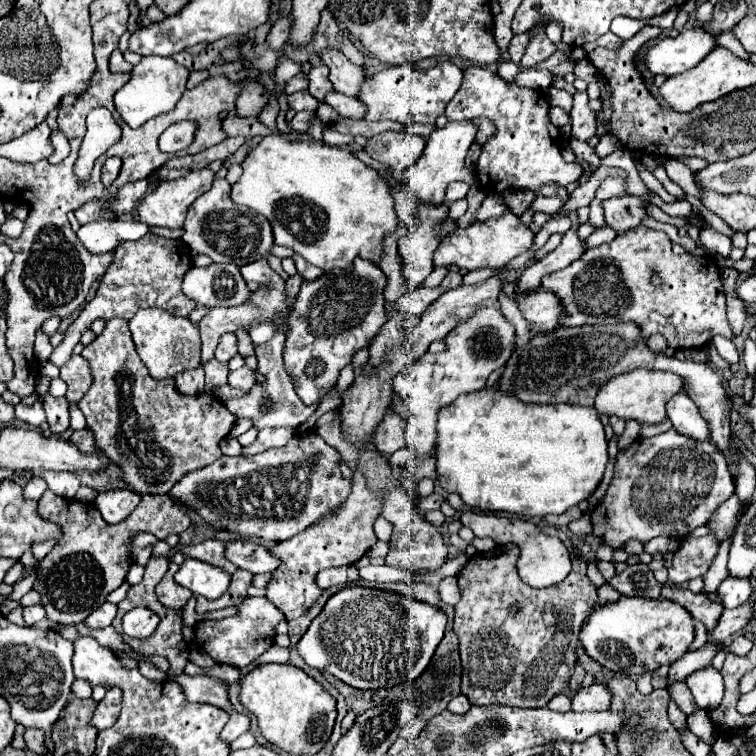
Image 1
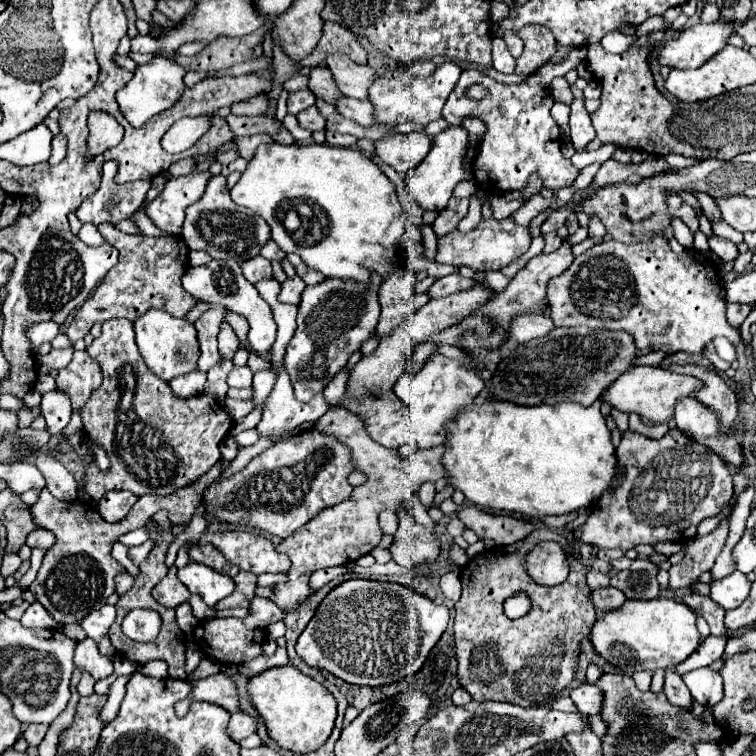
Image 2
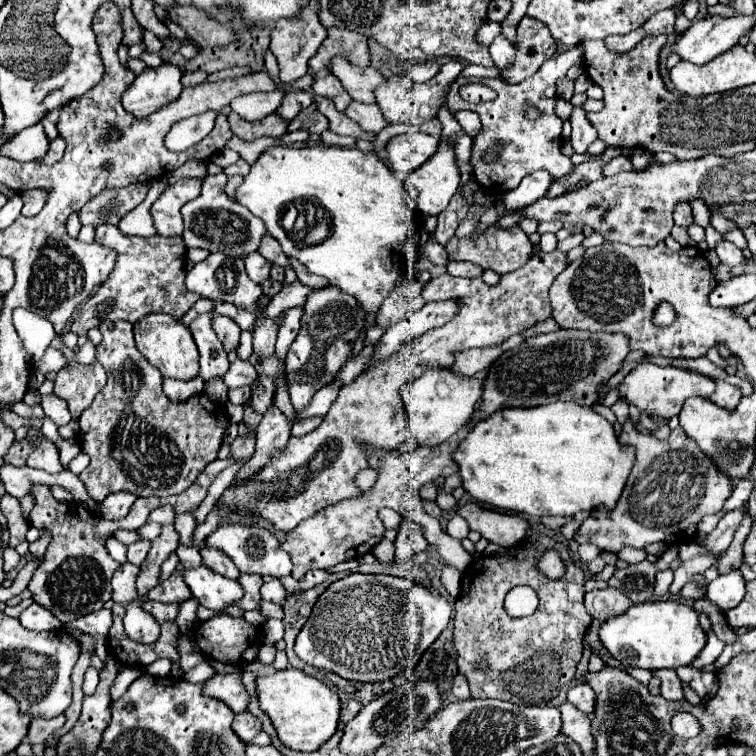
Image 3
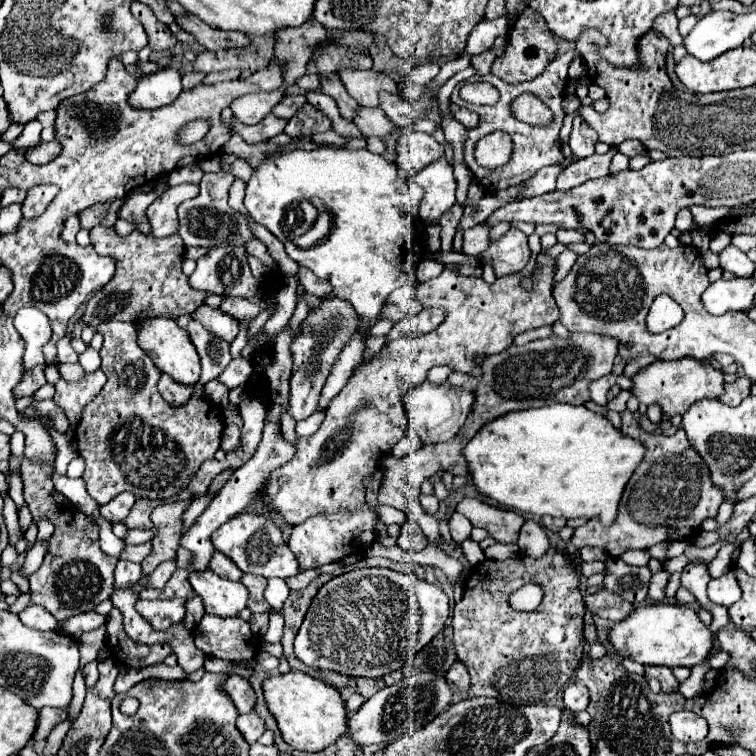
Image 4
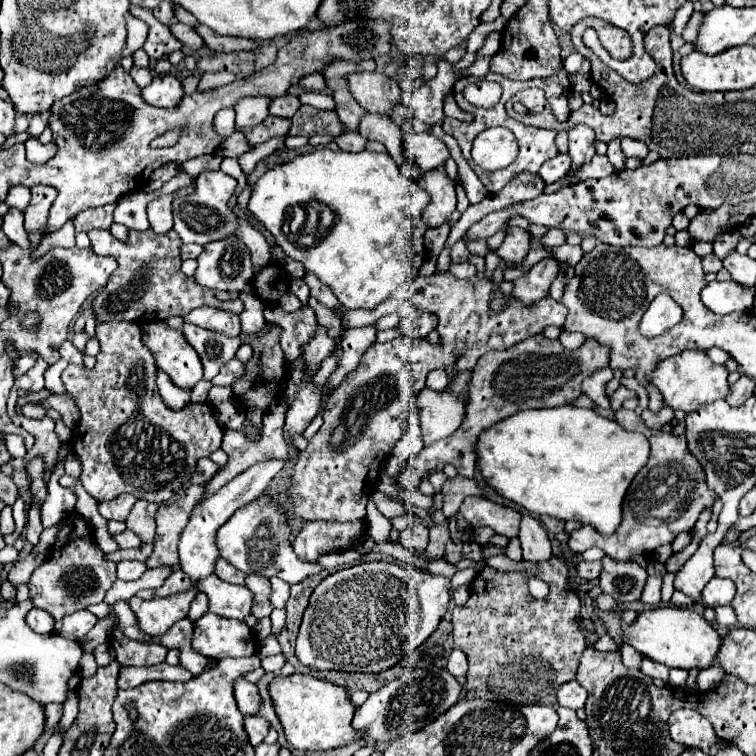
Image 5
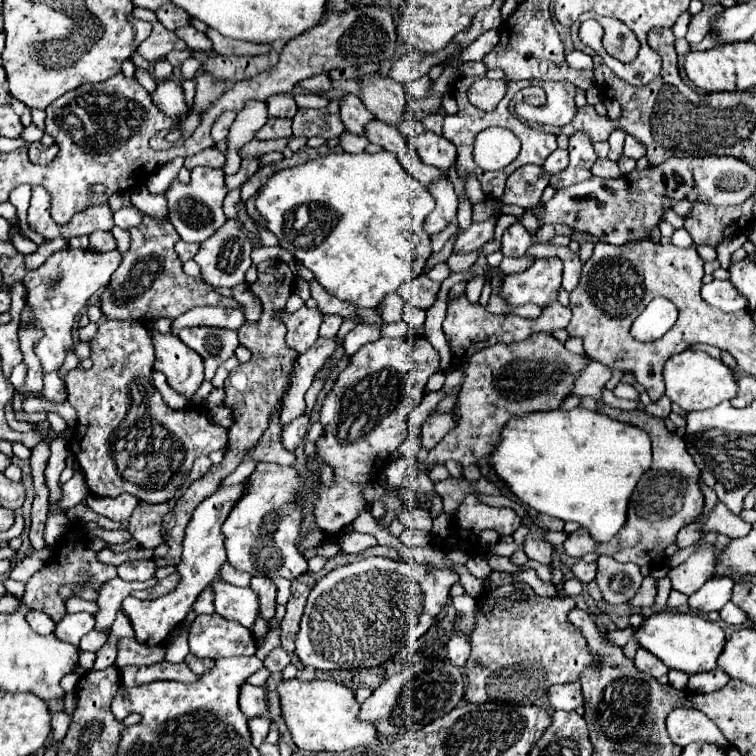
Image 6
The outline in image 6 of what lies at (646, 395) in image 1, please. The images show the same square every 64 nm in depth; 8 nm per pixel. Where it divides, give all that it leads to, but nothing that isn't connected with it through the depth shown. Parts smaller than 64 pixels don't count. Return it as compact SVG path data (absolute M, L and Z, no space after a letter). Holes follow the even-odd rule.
M684 350L664 364L664 386L670 402L678 404L684 412L714 408L724 400L732 400L736 396L734 372L722 364L722 360L710 358L706 352Z

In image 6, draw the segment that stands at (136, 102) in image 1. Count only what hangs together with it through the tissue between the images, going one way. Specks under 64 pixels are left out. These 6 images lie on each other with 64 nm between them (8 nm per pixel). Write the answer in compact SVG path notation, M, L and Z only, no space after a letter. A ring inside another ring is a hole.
M164 80L158 82L156 90L150 94L152 102L168 116L184 116L186 114L186 102L184 102L184 92L180 88L180 84L172 82L172 80Z

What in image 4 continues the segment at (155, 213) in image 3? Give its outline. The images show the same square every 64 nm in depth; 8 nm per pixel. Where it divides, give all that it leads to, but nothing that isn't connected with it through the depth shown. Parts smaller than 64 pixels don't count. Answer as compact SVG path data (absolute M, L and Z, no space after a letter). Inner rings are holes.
M178 184L174 188L168 188L162 196L158 196L148 206L148 220L152 226L152 234L158 238L172 236L178 232L178 216L176 208L198 194L198 184Z

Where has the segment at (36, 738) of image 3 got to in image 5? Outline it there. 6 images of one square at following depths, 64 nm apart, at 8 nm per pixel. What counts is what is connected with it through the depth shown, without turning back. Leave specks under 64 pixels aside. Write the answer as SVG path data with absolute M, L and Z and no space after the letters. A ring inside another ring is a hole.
M48 704L44 706L44 714L46 714L46 722L44 722L44 732L52 732L54 726L60 722L62 718L62 706L60 704Z

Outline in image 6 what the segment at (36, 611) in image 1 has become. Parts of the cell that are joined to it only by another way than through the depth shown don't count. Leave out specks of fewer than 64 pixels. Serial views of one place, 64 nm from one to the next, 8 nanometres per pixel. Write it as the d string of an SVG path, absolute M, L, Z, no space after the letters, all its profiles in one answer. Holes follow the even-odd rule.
M30 610L26 620L32 626L32 630L38 632L38 634L52 634L54 632L54 620L48 614L44 614L44 612Z

